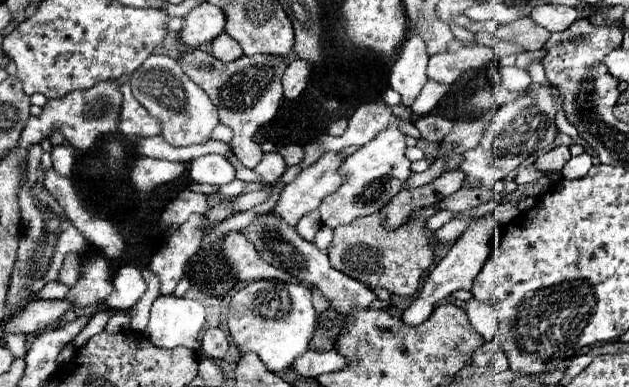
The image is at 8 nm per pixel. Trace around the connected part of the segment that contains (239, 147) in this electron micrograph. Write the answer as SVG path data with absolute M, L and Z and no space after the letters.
M194 49L190 53L184 53L184 57L180 57L180 63L186 75L194 83L198 83L212 99L212 103L218 107L220 123L234 131L232 151L236 153L236 157L246 167L255 167L262 159L263 151L260 145L253 141L254 133L256 127L260 127L276 115L278 105L282 101L280 79L290 61L278 55L242 55L232 63L222 63L216 57Z

